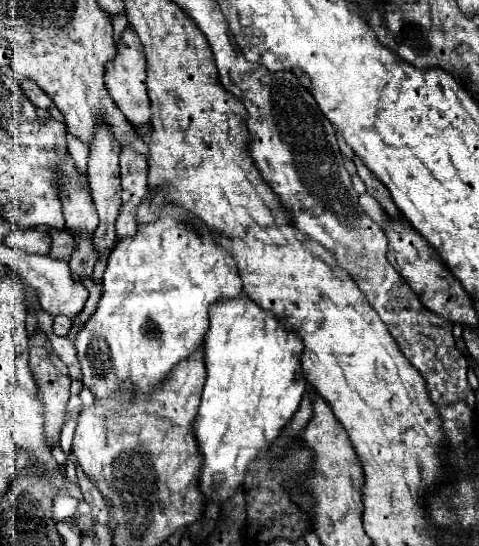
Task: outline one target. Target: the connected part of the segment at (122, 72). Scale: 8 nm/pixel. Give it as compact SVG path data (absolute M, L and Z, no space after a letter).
M128 26L122 34L122 38L118 40L118 50L116 56L106 64L106 72L104 72L104 84L112 96L112 100L116 102L116 106L122 110L122 114L134 124L138 126L138 130L148 138L150 136L150 98L148 98L148 90L146 90L146 56L144 56L144 48L140 44L140 38L136 36L136 32Z

